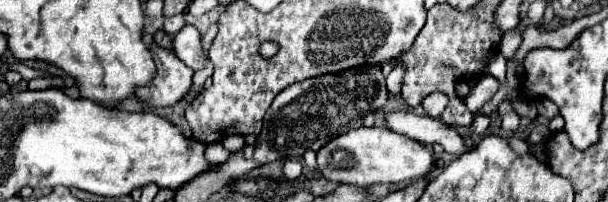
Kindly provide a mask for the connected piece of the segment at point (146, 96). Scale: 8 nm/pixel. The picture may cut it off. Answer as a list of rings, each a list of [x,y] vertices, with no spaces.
[[[146,34],[144,42],[152,48],[150,52],[158,72],[150,86],[136,90],[136,96],[148,106],[174,106],[190,92],[194,72],[182,60],[178,60],[172,50],[166,50],[152,42],[152,36]]]

